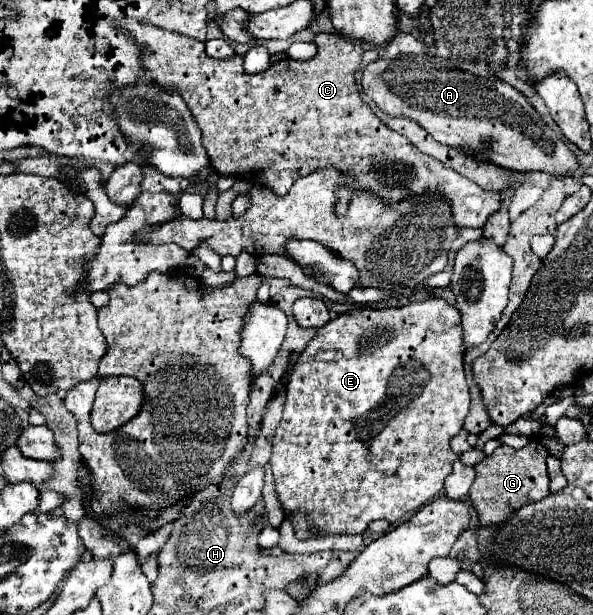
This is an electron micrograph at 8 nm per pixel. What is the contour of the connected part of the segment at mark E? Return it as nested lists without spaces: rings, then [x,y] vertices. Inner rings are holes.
[[[432,298],[426,302],[406,304],[400,308],[362,308],[350,310],[340,314],[338,318],[330,320],[322,328],[316,330],[316,336],[308,342],[306,350],[294,364],[288,384],[286,384],[286,404],[282,412],[282,422],[274,436],[274,450],[272,450],[272,472],[276,480],[276,492],[284,506],[286,516],[294,522],[298,536],[310,538],[310,528],[316,528],[318,534],[356,534],[366,532],[368,524],[374,520],[388,520],[396,522],[408,512],[416,512],[428,502],[436,500],[444,488],[444,480],[452,474],[452,464],[458,460],[458,454],[450,450],[450,440],[462,430],[464,418],[470,406],[470,392],[464,382],[464,362],[462,362],[462,326],[460,326],[460,312],[450,306],[442,298]]]

